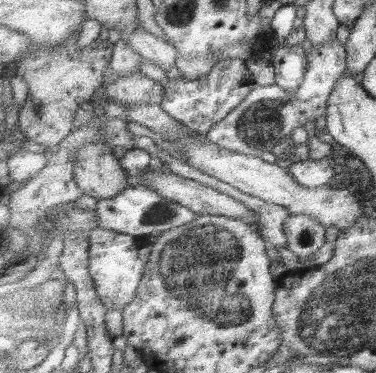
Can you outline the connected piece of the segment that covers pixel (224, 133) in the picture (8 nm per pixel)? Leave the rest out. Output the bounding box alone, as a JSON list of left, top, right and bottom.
[205,38,346,157]

